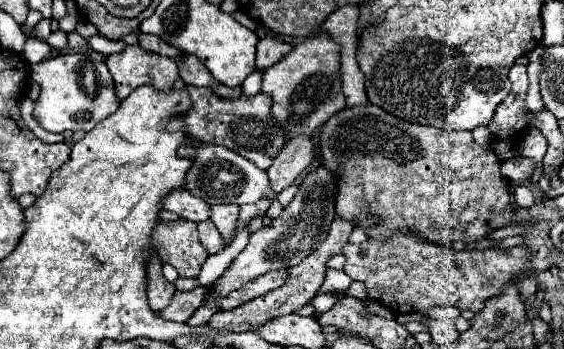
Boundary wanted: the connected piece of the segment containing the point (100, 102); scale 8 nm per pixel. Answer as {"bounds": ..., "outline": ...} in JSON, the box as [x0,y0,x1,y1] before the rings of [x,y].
{"bounds":[29,55,119,133],"outline":[[[57,55],[53,59],[29,65],[29,75],[31,81],[41,85],[41,95],[35,103],[33,117],[51,133],[91,131],[119,107],[111,73],[103,61],[95,61],[85,55]]]}

